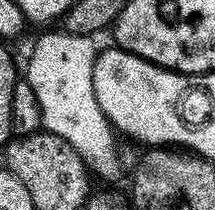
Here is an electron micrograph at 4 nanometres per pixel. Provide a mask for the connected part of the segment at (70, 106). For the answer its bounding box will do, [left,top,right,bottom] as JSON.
[26,33,120,178]

